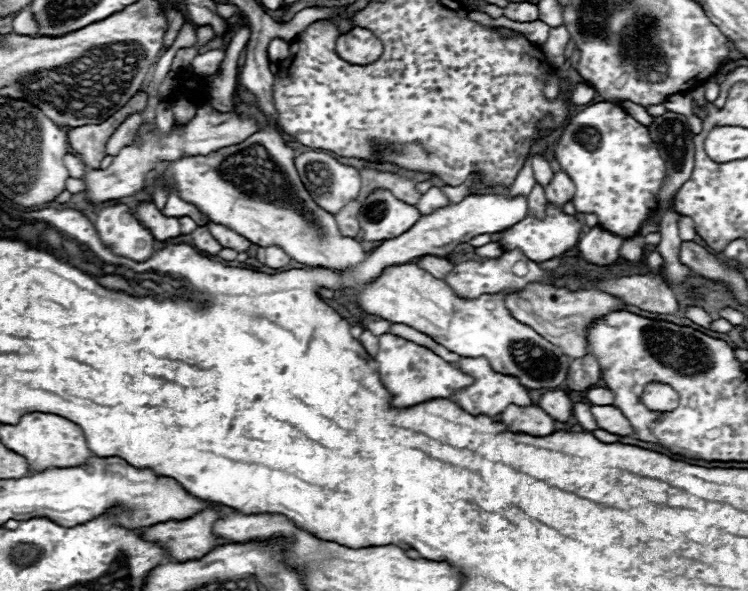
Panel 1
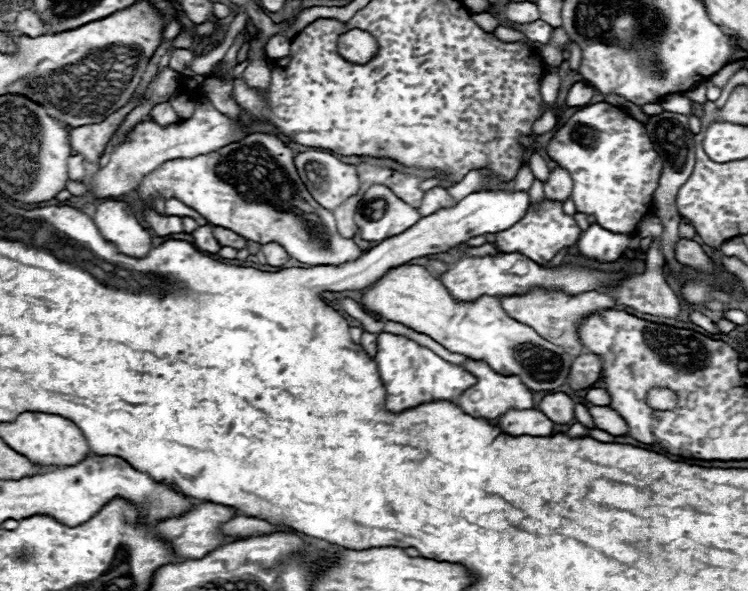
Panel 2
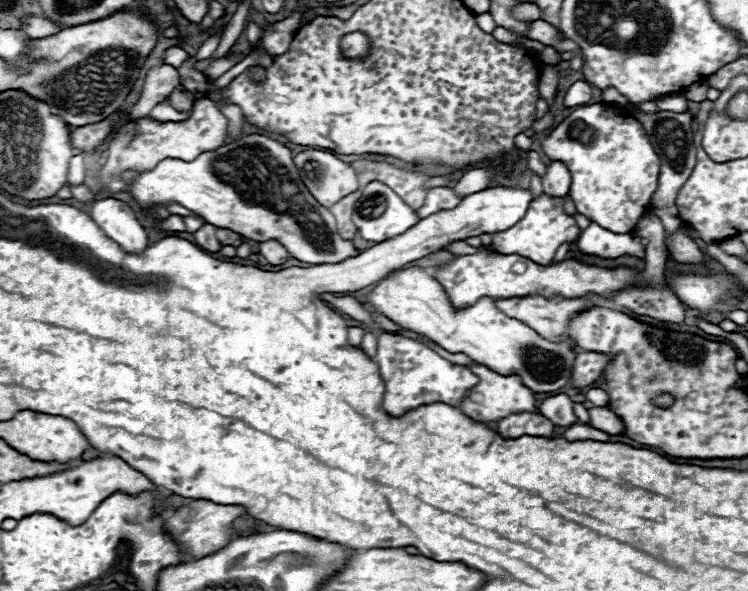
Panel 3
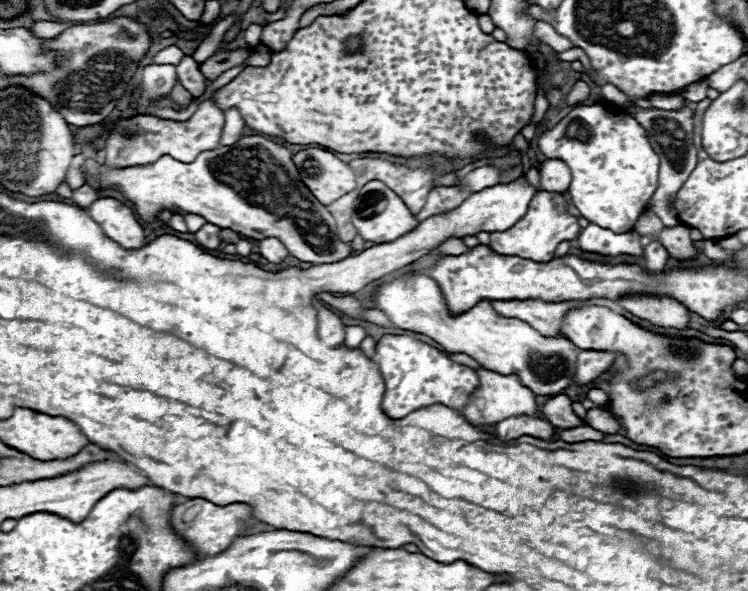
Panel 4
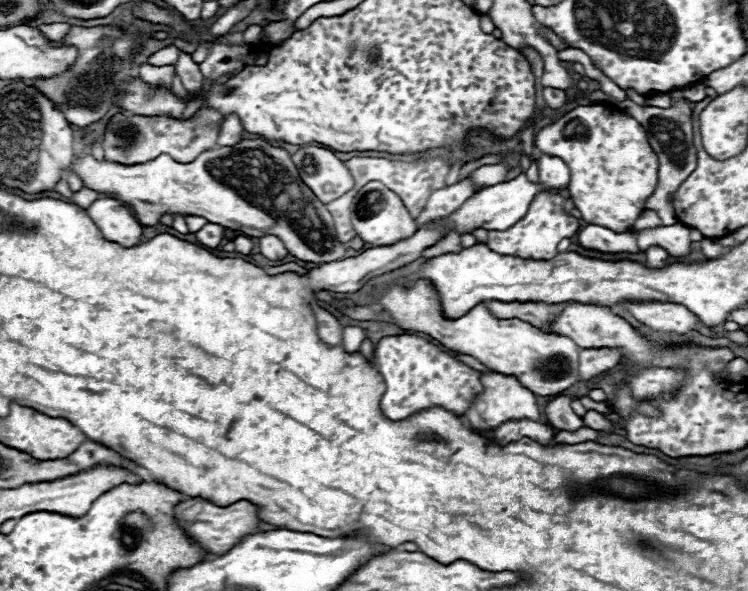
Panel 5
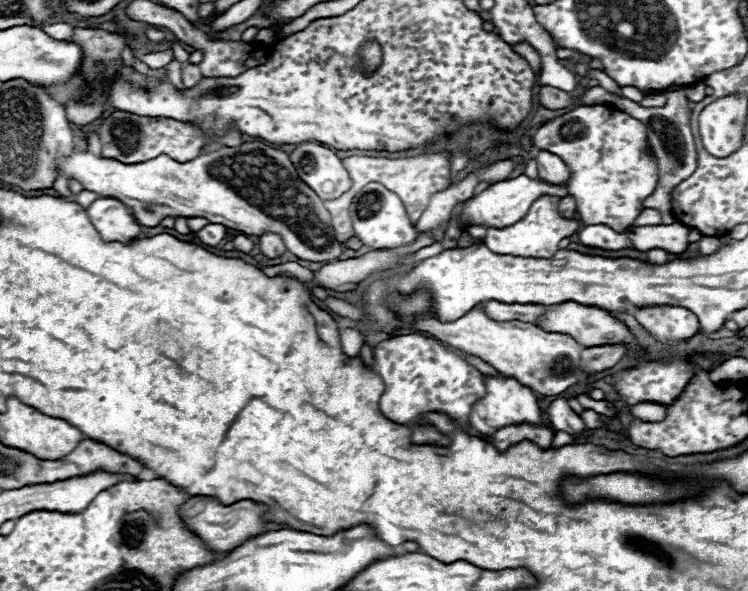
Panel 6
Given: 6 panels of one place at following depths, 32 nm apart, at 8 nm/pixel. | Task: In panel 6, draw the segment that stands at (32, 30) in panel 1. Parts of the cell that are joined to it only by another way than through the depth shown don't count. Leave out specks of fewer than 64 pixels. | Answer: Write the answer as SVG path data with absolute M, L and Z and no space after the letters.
M52 24L52 26L42 26L42 30L48 34L48 36L52 36L52 38L56 38L56 40L68 40L68 38L72 38L72 34L74 34L74 28L72 26L68 26L68 24Z

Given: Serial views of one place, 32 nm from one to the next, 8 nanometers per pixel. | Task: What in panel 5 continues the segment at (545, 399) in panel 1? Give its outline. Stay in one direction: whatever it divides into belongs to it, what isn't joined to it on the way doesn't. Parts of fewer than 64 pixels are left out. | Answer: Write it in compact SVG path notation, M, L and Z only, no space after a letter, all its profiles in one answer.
M556 396L554 400L550 400L544 414L546 414L550 426L556 428L556 430L576 432L576 430L580 430L584 426L582 418L572 412L568 396Z

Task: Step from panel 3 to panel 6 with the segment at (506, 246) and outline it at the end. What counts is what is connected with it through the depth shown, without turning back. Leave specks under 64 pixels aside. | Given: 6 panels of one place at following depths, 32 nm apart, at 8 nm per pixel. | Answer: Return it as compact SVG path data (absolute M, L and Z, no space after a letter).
M542 196L530 206L528 214L518 224L512 224L512 226L506 226L506 228L488 228L486 238L482 240L484 246L488 246L488 250L492 250L496 254L530 256L530 258L550 258L550 256L554 256L560 240L572 236L578 230L576 220L560 218L558 200L560 200L558 196Z

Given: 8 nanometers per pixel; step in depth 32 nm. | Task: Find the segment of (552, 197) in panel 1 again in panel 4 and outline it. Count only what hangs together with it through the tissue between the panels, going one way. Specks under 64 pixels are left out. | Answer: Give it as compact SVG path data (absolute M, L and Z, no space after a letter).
M544 158L540 162L540 184L546 192L566 192L570 186L570 170L558 158Z

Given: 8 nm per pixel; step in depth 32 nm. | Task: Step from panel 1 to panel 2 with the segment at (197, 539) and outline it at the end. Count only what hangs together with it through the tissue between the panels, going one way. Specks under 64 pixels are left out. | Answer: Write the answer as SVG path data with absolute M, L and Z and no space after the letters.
M198 502L198 504L194 504L194 508L190 512L160 522L158 534L174 546L174 550L180 558L198 560L198 558L204 558L206 554L210 554L212 550L224 546L230 540L226 534L222 534L220 526L238 514L240 514L240 510L232 508L232 506L222 506L222 504L214 504L214 502Z

